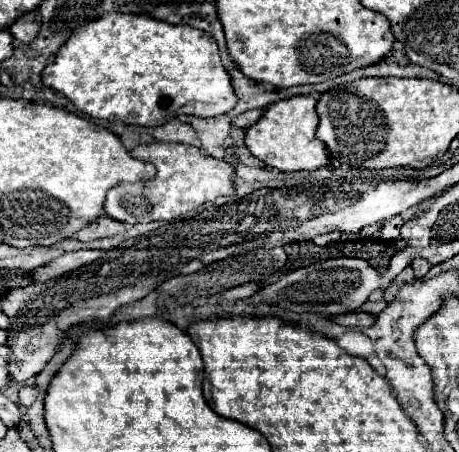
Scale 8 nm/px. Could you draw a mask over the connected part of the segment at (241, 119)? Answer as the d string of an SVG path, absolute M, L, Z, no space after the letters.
M252 109L252 111L244 111L244 113L240 113L234 121L232 121L232 125L234 127L242 127L242 129L246 129L248 125L254 125L256 121L258 121L258 117L262 115L262 111L260 109Z

